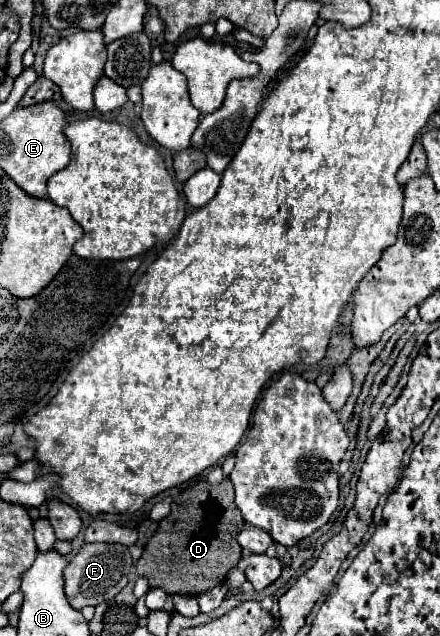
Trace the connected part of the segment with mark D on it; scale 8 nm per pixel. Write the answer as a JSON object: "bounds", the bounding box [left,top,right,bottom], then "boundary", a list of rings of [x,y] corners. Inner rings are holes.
{"bounds":[136,479,244,595],"boundary":[[[224,479],[220,485],[208,485],[206,481],[198,481],[174,499],[170,515],[160,521],[156,533],[144,545],[142,557],[136,563],[136,575],[148,579],[150,587],[160,587],[168,595],[200,595],[212,587],[218,587],[224,583],[228,571],[234,569],[240,561],[242,547],[238,545],[236,537],[242,527],[244,519],[240,509],[234,505],[234,487],[230,485],[230,481]]]}

